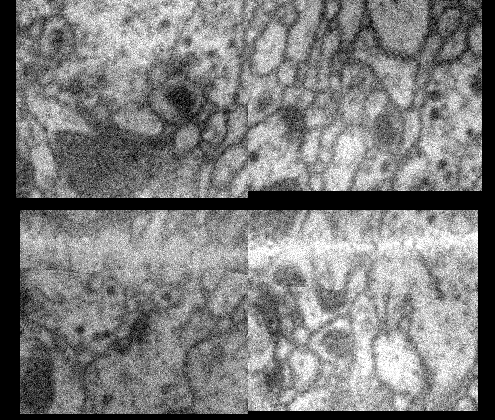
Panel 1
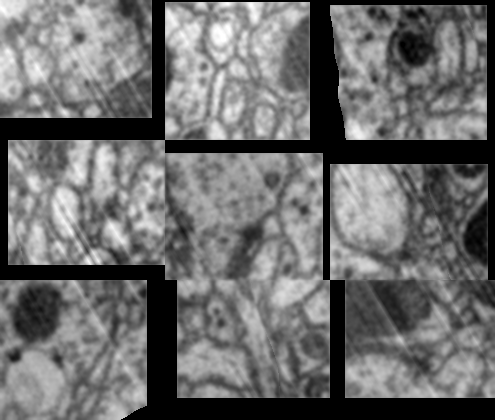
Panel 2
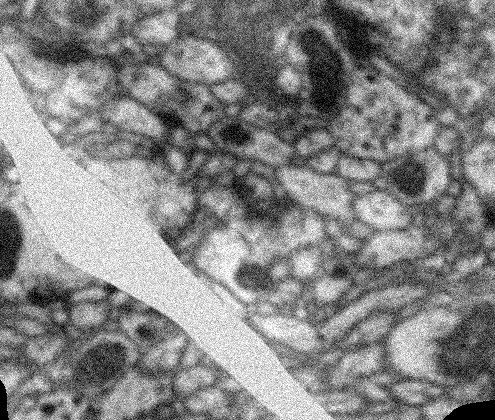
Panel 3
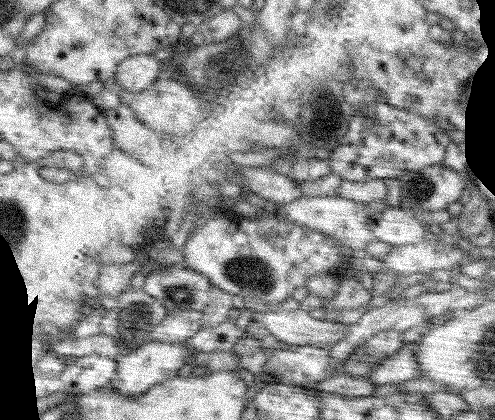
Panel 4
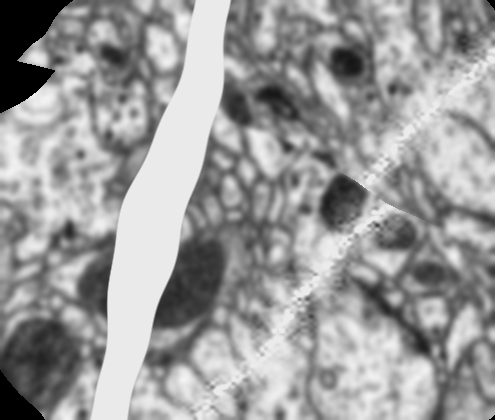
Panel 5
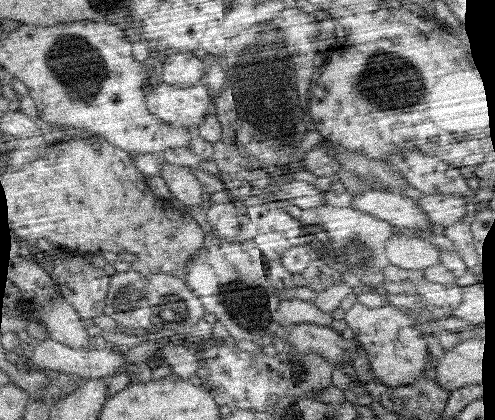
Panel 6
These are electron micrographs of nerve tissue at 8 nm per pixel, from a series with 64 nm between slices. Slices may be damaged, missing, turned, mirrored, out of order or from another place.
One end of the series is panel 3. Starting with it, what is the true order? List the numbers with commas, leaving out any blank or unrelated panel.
3, 4, 1, 5, 2, 6

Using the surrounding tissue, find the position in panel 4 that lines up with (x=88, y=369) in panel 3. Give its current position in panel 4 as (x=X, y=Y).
(x=115, y=332)

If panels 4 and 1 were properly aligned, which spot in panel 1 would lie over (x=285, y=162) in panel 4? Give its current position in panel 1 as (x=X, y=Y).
(x=203, y=156)

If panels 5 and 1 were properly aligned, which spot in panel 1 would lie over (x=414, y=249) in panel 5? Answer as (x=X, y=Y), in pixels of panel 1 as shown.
(x=336, y=313)

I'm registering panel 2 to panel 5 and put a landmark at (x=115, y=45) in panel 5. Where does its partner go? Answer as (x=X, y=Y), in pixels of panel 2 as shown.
(x=104, y=220)

